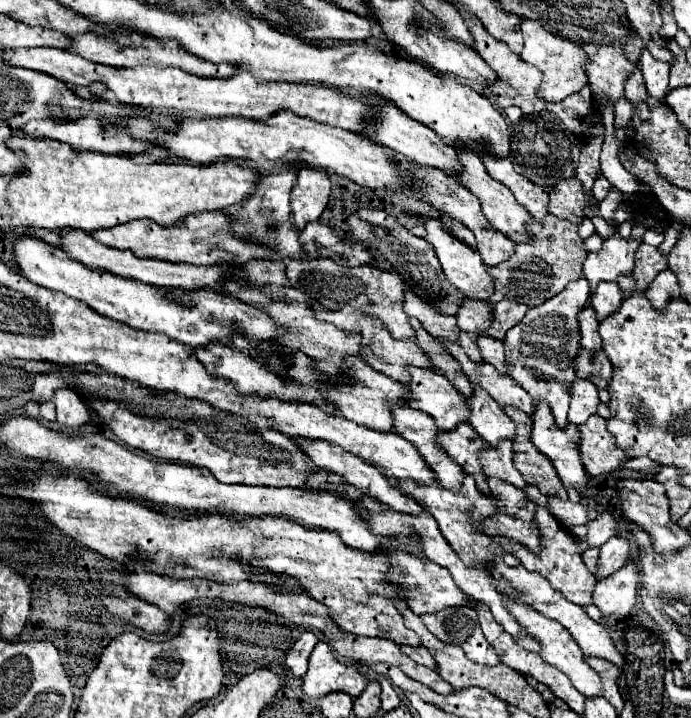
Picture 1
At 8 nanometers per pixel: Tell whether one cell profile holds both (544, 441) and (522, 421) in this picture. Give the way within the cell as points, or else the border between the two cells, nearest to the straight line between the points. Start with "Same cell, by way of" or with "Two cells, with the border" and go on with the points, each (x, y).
Two cells, with the border (531, 416), (530, 442), (537, 448), (537, 451), (540, 451), (549, 459), (559, 478)

